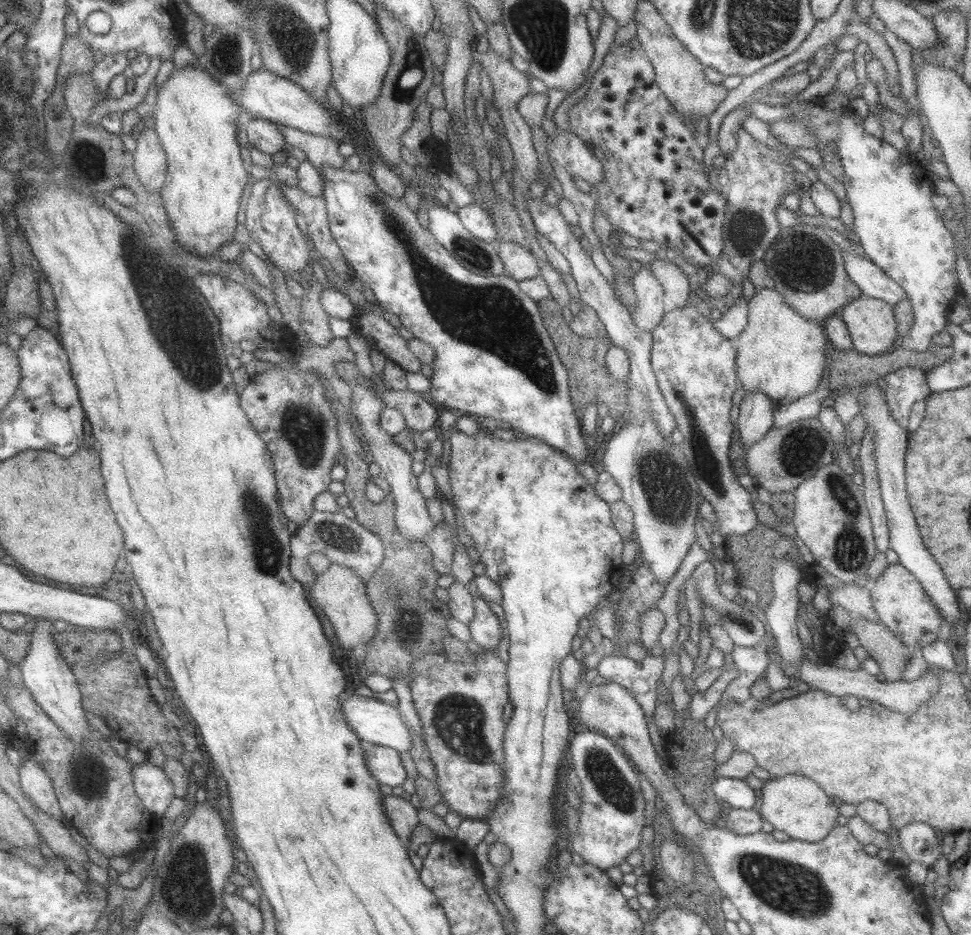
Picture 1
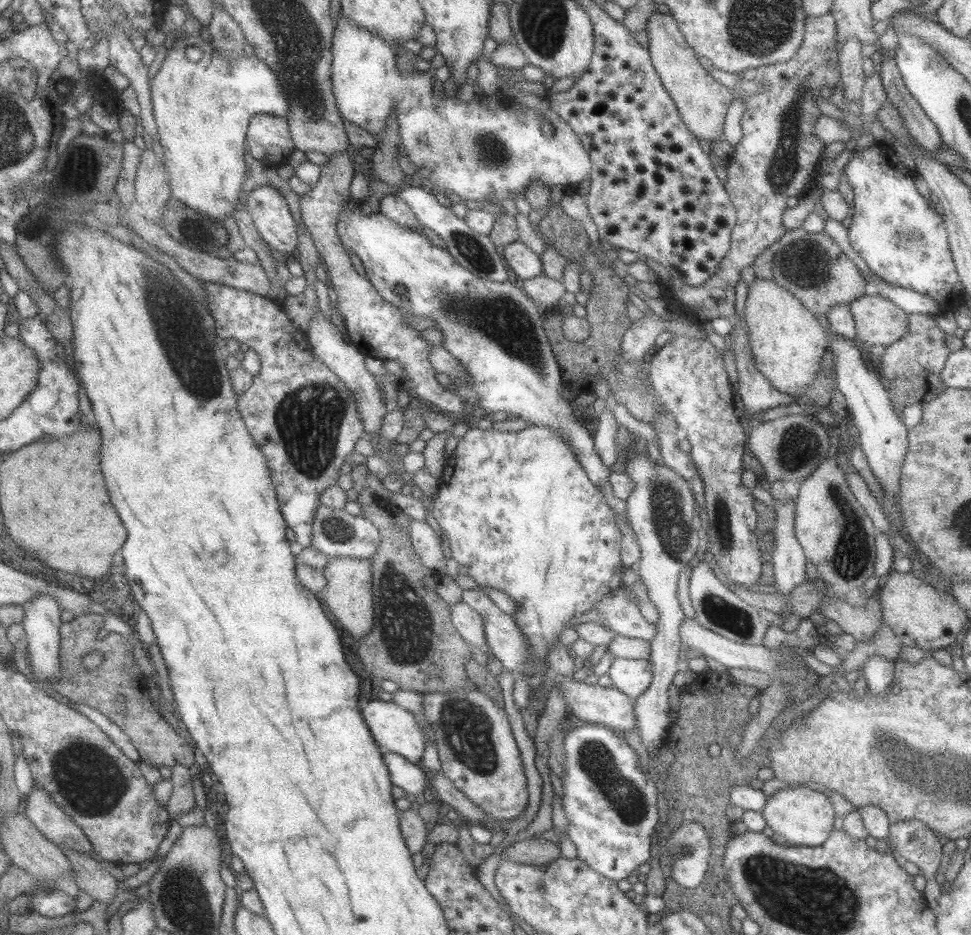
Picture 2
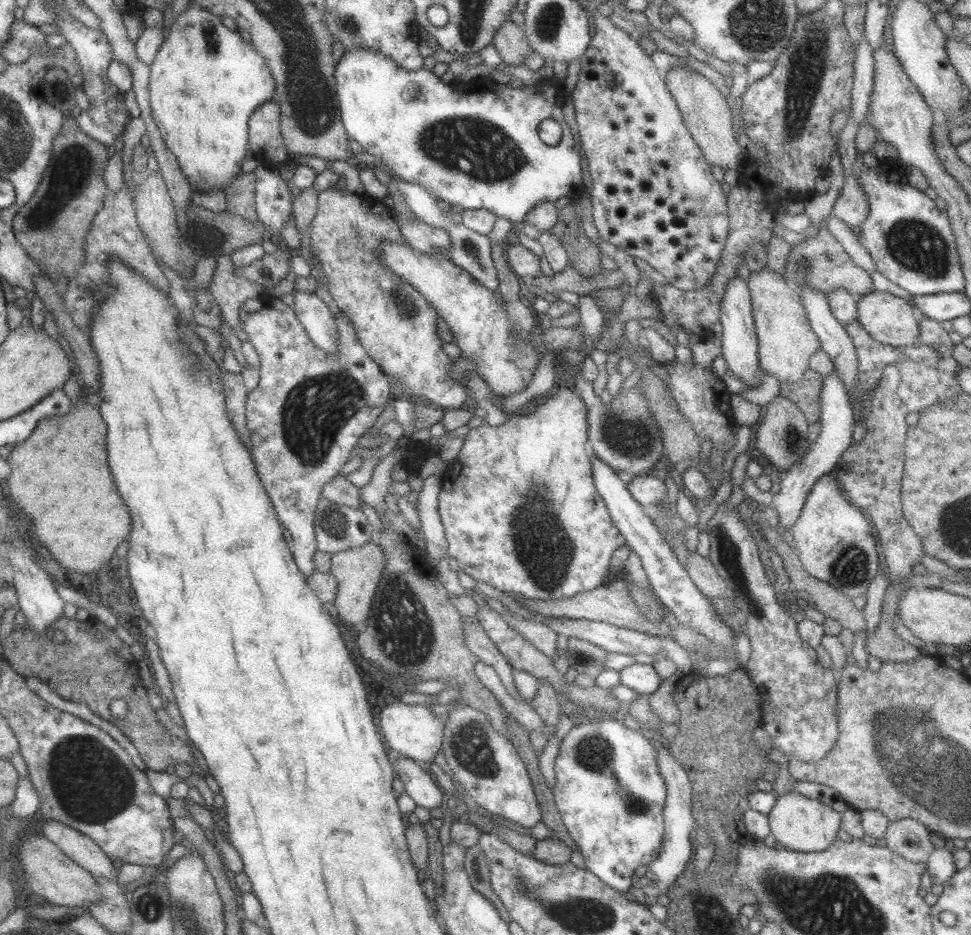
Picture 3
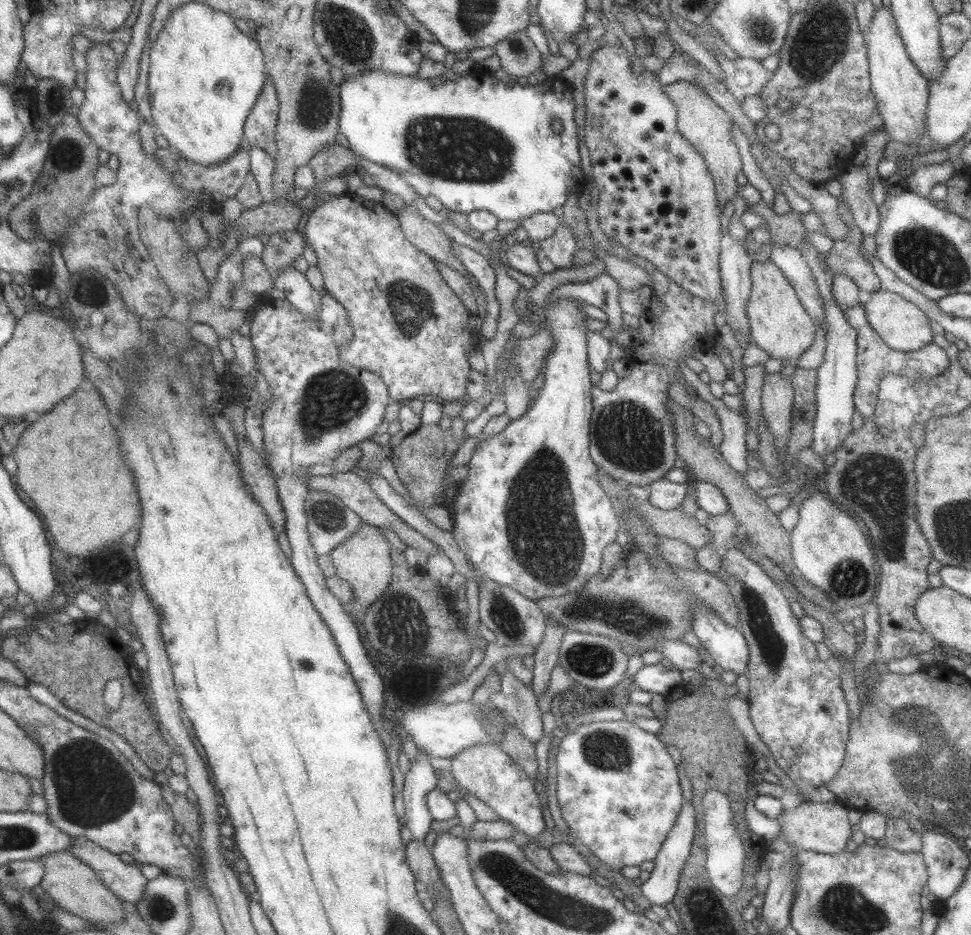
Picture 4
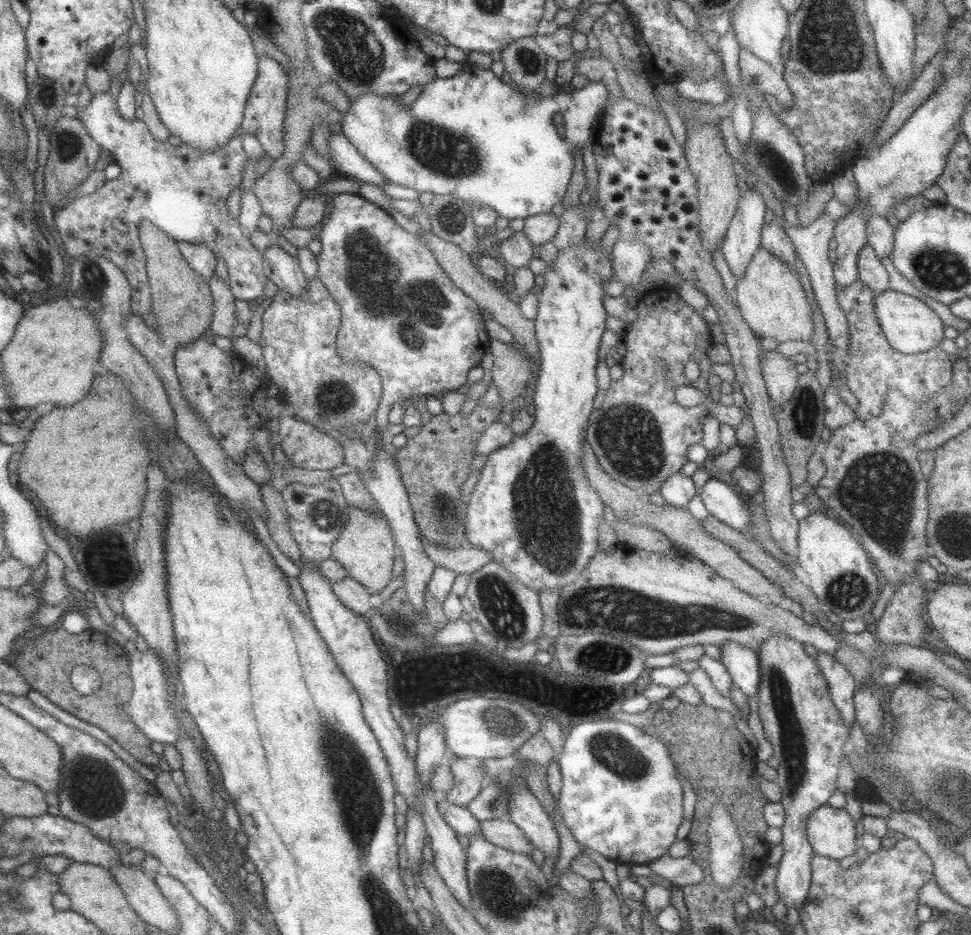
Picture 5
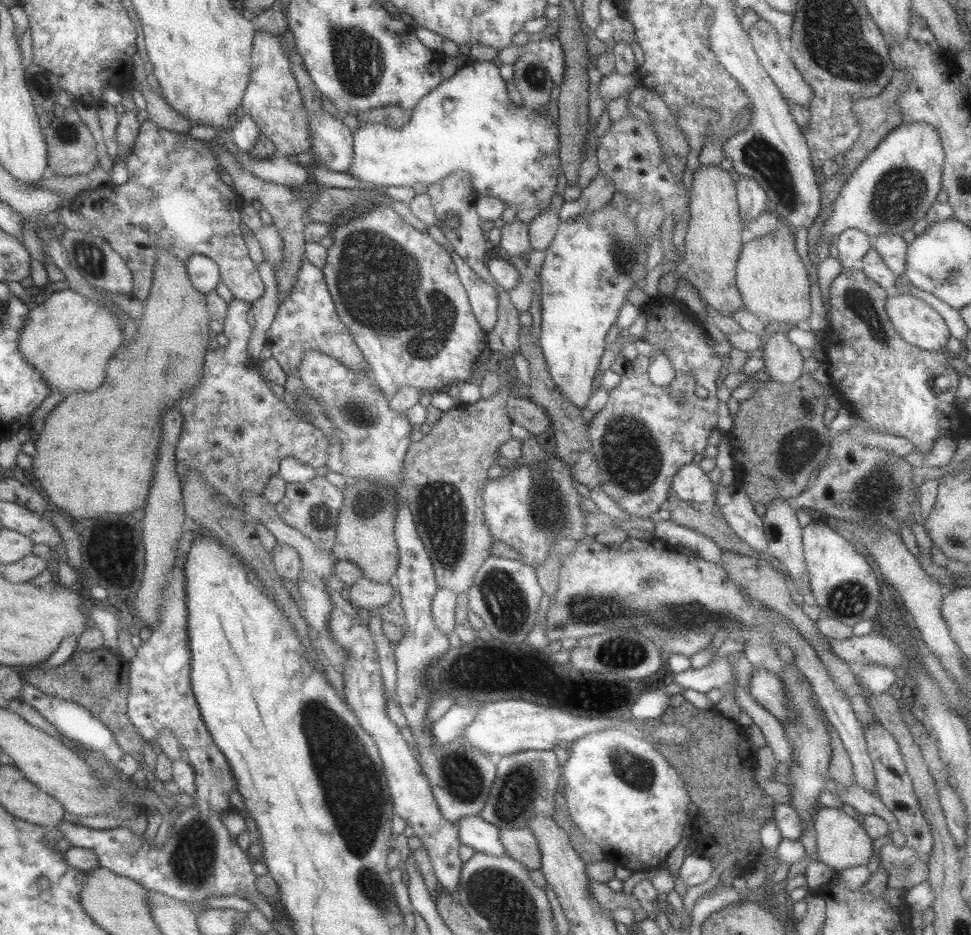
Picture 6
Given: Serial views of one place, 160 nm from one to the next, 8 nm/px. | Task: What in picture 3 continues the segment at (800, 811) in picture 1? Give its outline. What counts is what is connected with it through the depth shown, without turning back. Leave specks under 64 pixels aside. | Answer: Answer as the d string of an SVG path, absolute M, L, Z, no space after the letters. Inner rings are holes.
M789 791L785 794L776 794L773 808L766 814L771 835L774 842L786 849L797 852L821 852L835 839L840 830L840 813L830 806L823 804L814 795L809 798L798 792Z

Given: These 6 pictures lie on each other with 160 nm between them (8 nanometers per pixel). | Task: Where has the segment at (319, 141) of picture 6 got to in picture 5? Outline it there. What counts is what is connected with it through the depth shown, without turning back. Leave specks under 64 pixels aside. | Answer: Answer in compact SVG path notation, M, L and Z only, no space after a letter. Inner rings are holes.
M341 130L338 134L329 137L328 153L330 164L339 167L342 176L351 178L360 183L376 184L383 187L388 180L368 161L359 154L359 151L347 141Z

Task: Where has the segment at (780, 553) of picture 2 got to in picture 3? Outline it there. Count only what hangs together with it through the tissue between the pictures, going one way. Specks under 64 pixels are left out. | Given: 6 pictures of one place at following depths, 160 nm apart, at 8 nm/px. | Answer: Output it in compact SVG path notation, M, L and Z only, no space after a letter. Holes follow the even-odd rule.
M832 370L828 376L822 377L820 389L820 432L816 439L811 442L807 454L781 473L780 489L776 494L770 494L768 491L760 491L754 484L754 480L744 474L742 489L745 498L755 500L755 502L765 507L771 506L777 512L778 526L790 528L800 515L807 493L813 483L823 474L832 472L835 468L840 455L853 444L851 435L853 426L856 422L853 418L853 408L851 408L850 395L841 384L836 370Z

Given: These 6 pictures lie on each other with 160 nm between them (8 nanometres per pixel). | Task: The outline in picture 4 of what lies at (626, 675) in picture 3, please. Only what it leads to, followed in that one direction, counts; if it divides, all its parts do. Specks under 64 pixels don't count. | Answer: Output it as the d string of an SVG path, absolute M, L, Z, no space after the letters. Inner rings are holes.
M659 663L643 665L633 676L633 685L637 689L662 696L680 681L681 676L676 669L663 667Z

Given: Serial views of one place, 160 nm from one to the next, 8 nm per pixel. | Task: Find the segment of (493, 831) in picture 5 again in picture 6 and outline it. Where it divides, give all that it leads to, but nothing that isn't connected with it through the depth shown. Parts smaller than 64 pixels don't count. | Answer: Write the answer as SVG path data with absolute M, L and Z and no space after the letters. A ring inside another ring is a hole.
M528 828L498 830L499 842L513 860L526 866L528 870L540 868L540 854L537 839Z

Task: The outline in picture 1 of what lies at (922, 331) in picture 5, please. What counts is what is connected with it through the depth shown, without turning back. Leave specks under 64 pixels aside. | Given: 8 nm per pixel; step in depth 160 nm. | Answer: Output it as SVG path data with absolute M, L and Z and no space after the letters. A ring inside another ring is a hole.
M859 296L837 313L848 330L852 349L857 352L875 356L895 347L896 322L888 302Z

